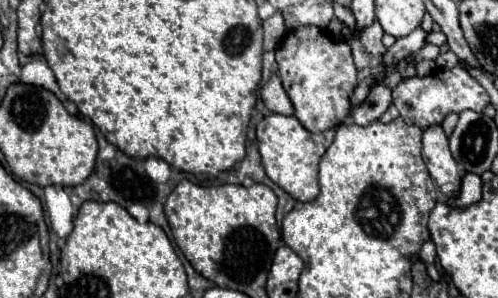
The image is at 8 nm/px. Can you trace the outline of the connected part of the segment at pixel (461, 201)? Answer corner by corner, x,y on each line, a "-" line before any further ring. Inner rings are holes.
466,173
462,179
462,189
460,195
454,199
448,199
448,205
452,207
468,207
482,197
482,181
476,173

